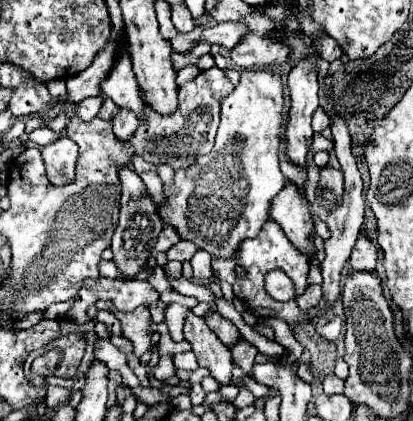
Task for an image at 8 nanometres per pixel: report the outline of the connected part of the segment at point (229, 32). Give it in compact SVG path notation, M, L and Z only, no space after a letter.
M219 23L215 27L207 29L207 39L209 43L217 43L225 49L233 49L241 39L247 35L247 27L241 23Z

